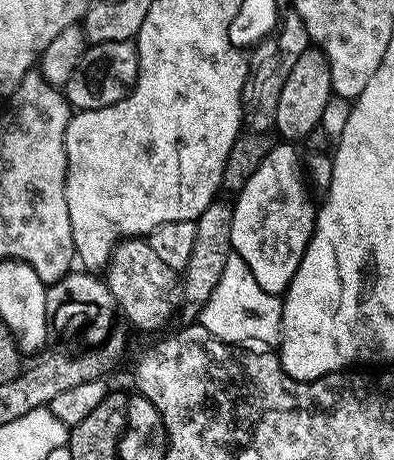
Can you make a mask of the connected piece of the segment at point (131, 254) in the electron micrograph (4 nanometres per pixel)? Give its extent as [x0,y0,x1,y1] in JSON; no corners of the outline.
[103,237,179,330]

